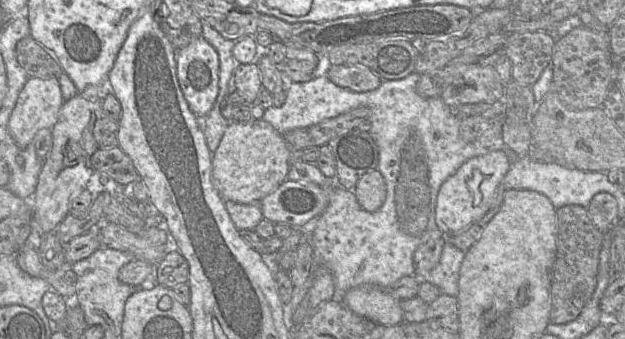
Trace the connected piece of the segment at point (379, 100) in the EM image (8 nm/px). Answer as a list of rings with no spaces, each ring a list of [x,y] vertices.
[[[413,72],[407,77],[399,80],[382,80],[380,86],[375,90],[367,92],[353,92],[345,88],[335,85],[325,74],[320,74],[313,79],[307,82],[293,82],[289,88],[285,87],[285,84],[282,83],[282,88],[287,91],[287,96],[284,104],[280,107],[271,106],[268,109],[264,110],[263,120],[270,123],[280,134],[284,135],[285,133],[298,129],[306,128],[318,123],[321,123],[327,119],[335,118],[341,114],[349,112],[358,107],[367,107],[370,109],[370,134],[373,137],[375,143],[377,144],[379,150],[379,160],[378,160],[378,171],[382,174],[385,184],[386,184],[386,199],[382,207],[376,212],[367,212],[365,211],[356,200],[354,192],[352,190],[344,189],[342,186],[338,186],[335,181],[331,181],[329,185],[329,202],[324,211],[320,216],[316,229],[314,230],[312,236],[309,239],[309,243],[313,248],[315,266],[317,264],[324,265],[332,272],[335,280],[335,293],[333,295],[333,300],[336,302],[342,303],[342,299],[347,291],[352,288],[360,286],[378,286],[381,288],[388,289],[397,280],[404,276],[415,275],[413,256],[415,250],[422,244],[424,244],[431,237],[432,232],[437,228],[436,224],[436,200],[439,189],[443,182],[448,179],[450,176],[456,173],[456,171],[469,159],[479,156],[487,152],[485,149],[478,146],[477,141],[474,144],[465,142],[459,133],[459,117],[456,117],[452,108],[448,106],[441,97],[431,97],[424,98],[420,96],[416,91],[416,85],[420,80],[421,75]]]

